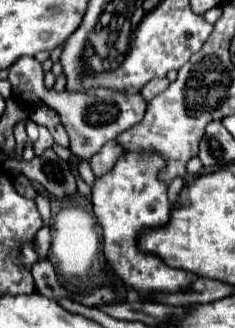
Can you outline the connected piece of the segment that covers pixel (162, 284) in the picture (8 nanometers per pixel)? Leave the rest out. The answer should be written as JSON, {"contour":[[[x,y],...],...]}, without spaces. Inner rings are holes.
{"contour":[[[124,152],[116,160],[112,170],[98,176],[92,184],[92,204],[94,204],[94,214],[102,226],[102,234],[104,234],[104,254],[106,254],[110,266],[114,268],[114,272],[118,274],[118,278],[124,280],[128,286],[132,286],[136,292],[140,292],[140,296],[148,296],[150,292],[180,292],[194,278],[192,272],[170,268],[158,256],[142,254],[136,246],[138,232],[144,226],[164,226],[170,218],[170,202],[166,196],[168,184],[164,180],[160,180],[162,168],[166,168],[166,160],[158,152]]]}

